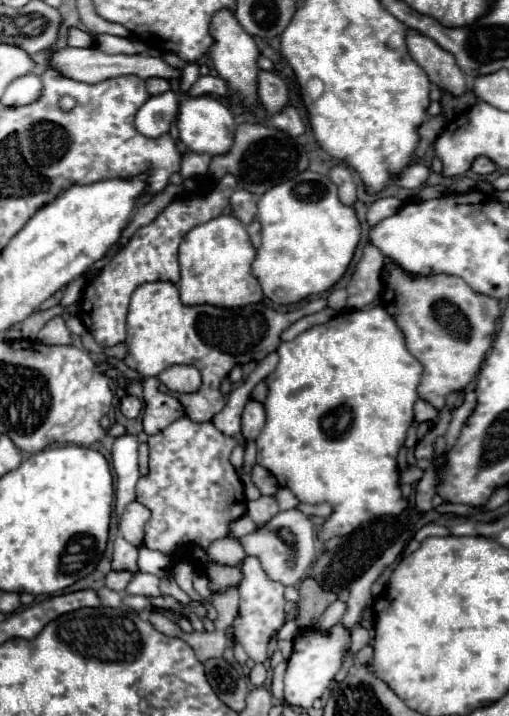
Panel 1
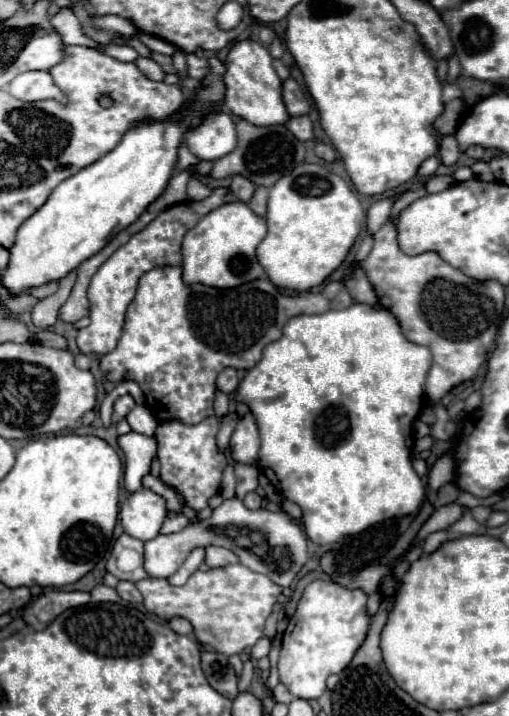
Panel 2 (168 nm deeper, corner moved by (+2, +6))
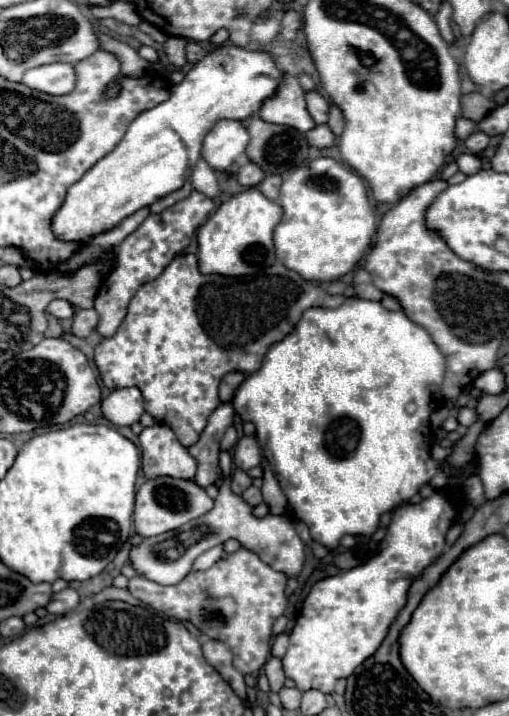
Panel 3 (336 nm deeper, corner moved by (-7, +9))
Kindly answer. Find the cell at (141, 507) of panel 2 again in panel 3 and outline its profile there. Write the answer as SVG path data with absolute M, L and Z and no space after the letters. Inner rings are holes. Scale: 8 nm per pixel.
M168 476L146 480L136 492L136 510L134 510L136 534L148 538L148 536L164 534L168 530L176 530L182 524L194 520L196 516L210 512L212 506L214 506L214 500L192 480L180 480L180 478L168 478Z

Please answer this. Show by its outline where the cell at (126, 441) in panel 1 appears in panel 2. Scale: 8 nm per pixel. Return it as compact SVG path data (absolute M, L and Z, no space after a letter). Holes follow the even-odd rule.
M131 431L131 433L119 437L119 447L125 453L125 489L129 493L139 491L143 487L141 479L151 471L151 463L157 457L157 439L153 435L147 437L147 435L141 435L141 433L133 433Z

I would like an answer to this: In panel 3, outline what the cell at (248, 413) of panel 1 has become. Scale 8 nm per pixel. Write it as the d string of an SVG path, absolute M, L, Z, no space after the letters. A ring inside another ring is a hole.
M242 436L234 446L234 464L242 470L250 470L260 466L262 462L262 448L256 436Z

